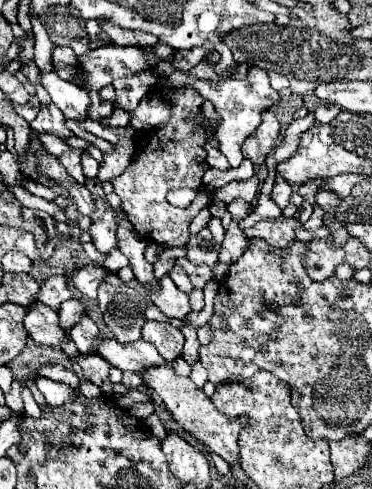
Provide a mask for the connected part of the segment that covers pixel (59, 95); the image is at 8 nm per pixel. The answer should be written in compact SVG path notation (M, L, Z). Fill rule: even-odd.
M40 74L40 84L48 90L52 102L62 110L66 118L86 120L90 108L88 90L76 86L74 82L66 82L56 74Z

